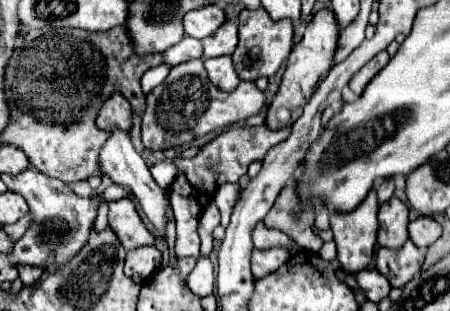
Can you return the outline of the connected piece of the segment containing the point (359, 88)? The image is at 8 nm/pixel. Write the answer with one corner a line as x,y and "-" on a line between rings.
380,52
380,54
376,54
376,58
372,58
358,74
354,74
354,78
350,80
350,90
356,94
356,96
360,96
362,92
364,92
364,88
366,88
366,84
388,64
388,60
390,60
390,56
388,56
388,52

